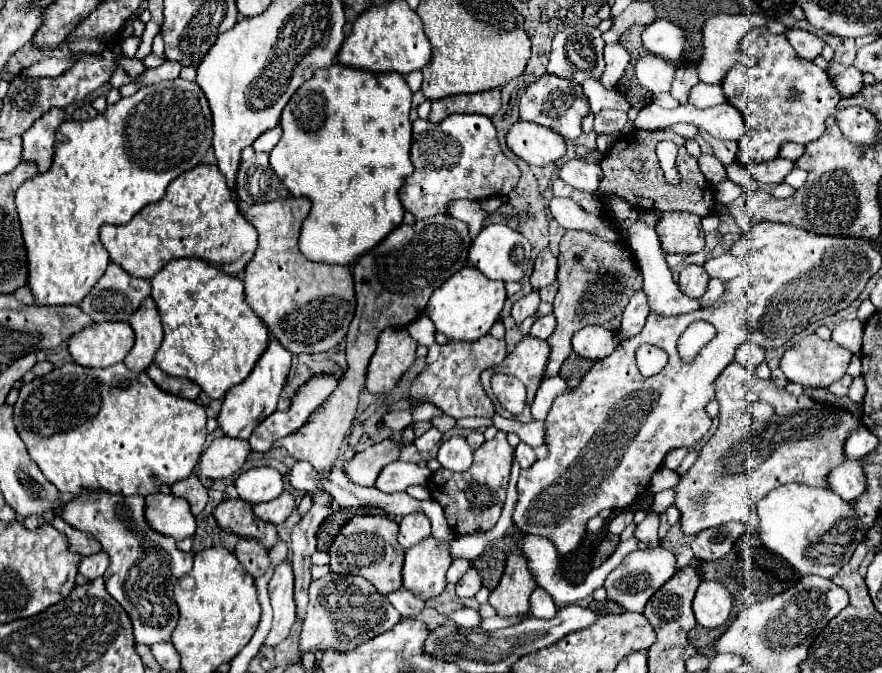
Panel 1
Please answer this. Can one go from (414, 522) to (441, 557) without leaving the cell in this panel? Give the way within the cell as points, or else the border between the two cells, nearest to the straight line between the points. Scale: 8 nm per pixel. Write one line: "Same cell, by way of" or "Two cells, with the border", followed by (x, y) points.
Two cells, with the border (405, 550), (409, 549), (409, 547), (413, 547), (413, 545), (416, 545), (417, 543), (419, 543), (419, 541), (426, 539), (429, 535), (432, 534)

